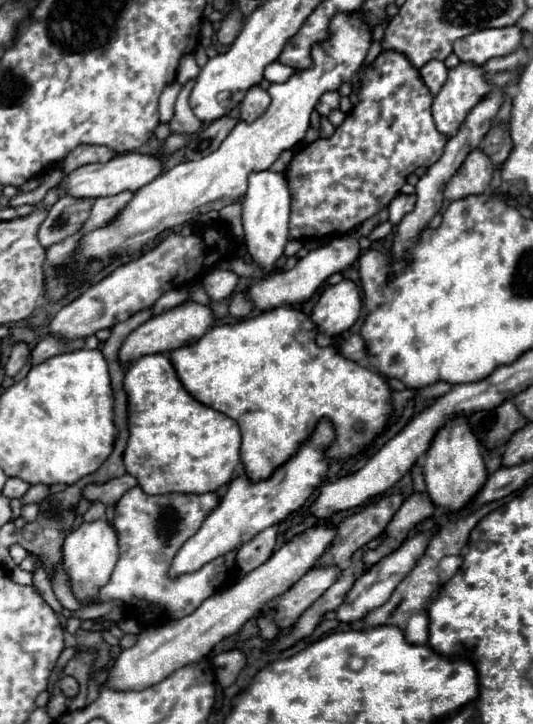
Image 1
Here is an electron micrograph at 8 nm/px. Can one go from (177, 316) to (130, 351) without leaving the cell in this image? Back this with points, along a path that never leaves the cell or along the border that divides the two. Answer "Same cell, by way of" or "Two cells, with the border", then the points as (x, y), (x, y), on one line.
Same cell, by way of (139, 332)

